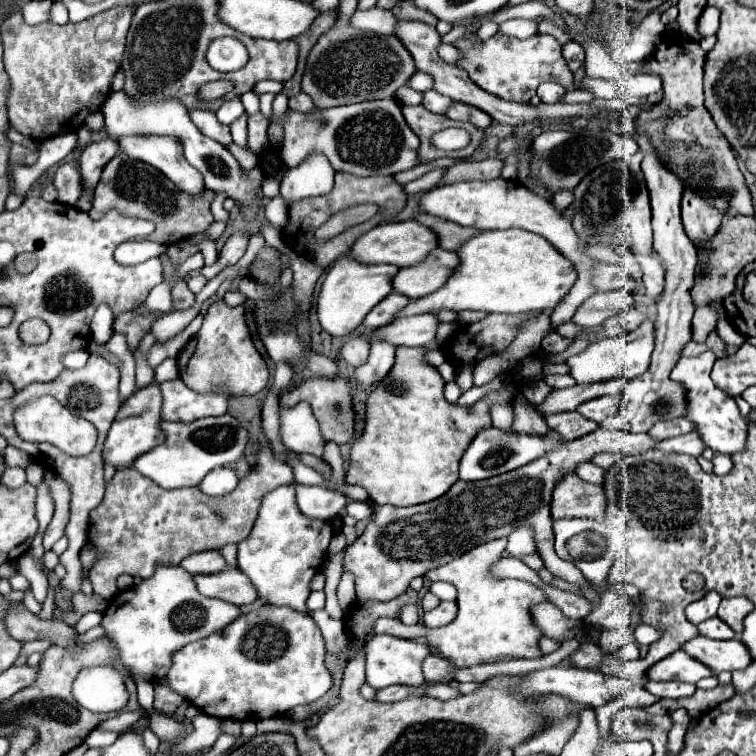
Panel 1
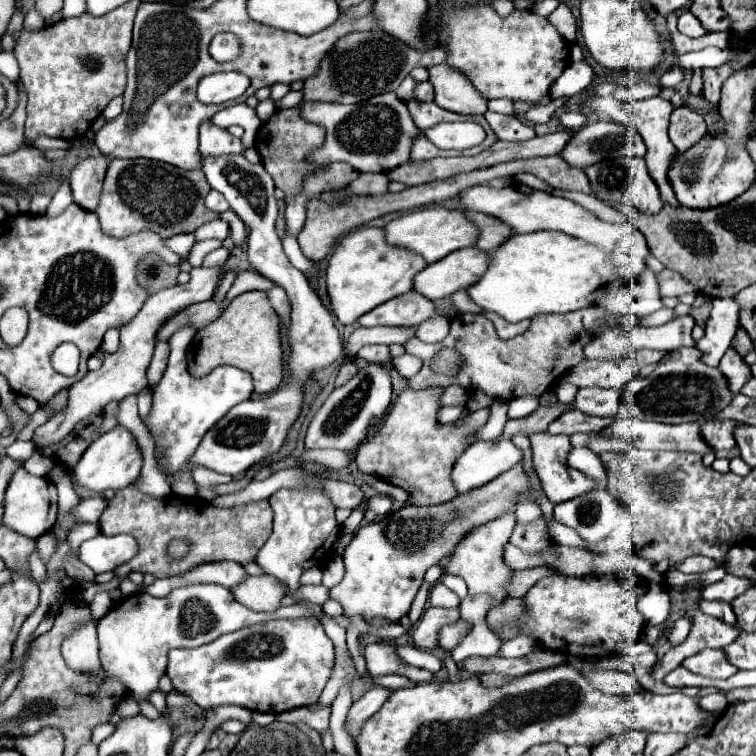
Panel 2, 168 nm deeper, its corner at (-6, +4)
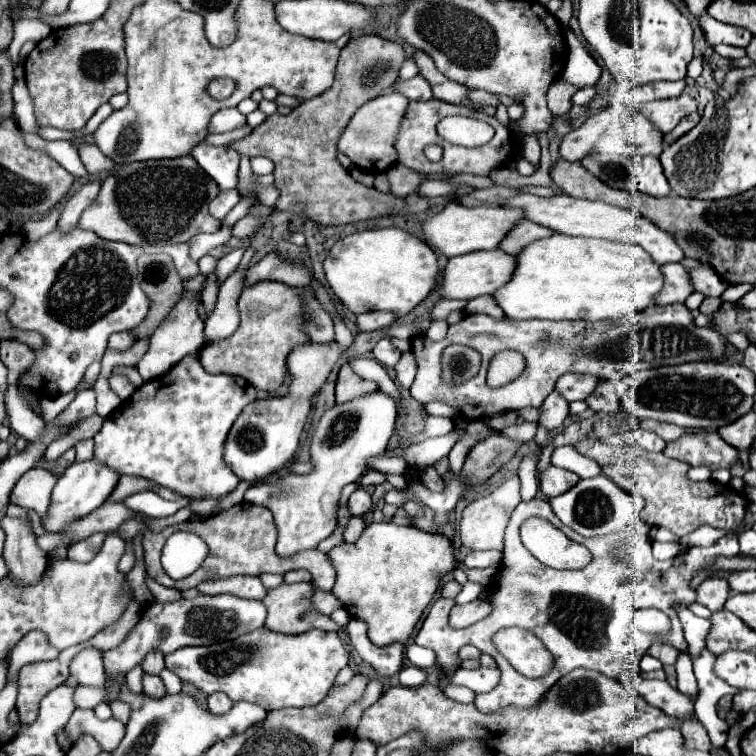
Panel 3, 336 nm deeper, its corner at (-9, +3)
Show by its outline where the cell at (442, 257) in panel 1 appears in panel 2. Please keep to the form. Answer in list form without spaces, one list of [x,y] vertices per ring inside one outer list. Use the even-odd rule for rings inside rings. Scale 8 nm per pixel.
[[[461,248],[425,266],[413,278],[413,288],[429,300],[441,300],[477,282],[487,270],[489,256],[477,248]]]

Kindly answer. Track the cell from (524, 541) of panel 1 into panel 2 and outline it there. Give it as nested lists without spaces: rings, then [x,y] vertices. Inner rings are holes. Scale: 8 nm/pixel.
[[[519,502],[517,512],[515,512],[517,522],[519,522],[519,524],[525,524],[525,526],[527,526],[527,524],[533,524],[535,520],[539,520],[539,518],[541,518],[541,514],[543,514],[543,512],[541,512],[541,508],[539,508],[539,506],[535,506],[533,502],[529,502],[529,504],[527,504],[527,502],[525,502],[525,504],[523,504],[523,502]]]

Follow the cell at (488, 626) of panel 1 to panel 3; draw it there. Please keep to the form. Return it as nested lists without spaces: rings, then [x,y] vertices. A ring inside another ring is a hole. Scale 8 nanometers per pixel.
[[[512,477],[506,483],[502,483],[500,487],[496,487],[490,495],[476,499],[474,503],[470,503],[464,513],[462,513],[462,521],[460,521],[460,541],[466,549],[470,551],[484,551],[484,549],[502,549],[504,547],[504,531],[508,525],[508,519],[514,511],[514,507],[520,503],[520,479]]]

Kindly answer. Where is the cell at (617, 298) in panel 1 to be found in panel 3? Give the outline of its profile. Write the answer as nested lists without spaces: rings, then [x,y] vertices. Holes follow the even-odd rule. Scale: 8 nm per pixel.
[[[666,263],[662,267],[662,273],[664,273],[664,289],[656,295],[654,305],[682,303],[690,293],[694,293],[690,271],[682,263]]]

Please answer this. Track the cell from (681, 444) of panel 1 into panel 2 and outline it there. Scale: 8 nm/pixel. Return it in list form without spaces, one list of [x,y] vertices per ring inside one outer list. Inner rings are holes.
[[[735,420],[705,422],[705,424],[701,424],[701,438],[705,438],[705,442],[709,442],[709,448],[713,452],[731,450],[735,446],[733,424],[735,424]]]

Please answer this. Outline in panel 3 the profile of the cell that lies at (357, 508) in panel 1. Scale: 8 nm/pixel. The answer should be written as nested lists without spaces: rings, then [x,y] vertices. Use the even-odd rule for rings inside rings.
[[[392,489],[392,491],[388,491],[386,493],[386,503],[390,503],[390,505],[396,505],[396,507],[402,507],[406,501],[408,501],[408,495],[406,495],[406,491],[400,491],[400,489]]]

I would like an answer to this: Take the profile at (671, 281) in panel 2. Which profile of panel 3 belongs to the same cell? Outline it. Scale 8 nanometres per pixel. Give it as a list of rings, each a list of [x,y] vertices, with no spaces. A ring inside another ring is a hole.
[[[692,269],[690,277],[694,279],[692,285],[698,293],[704,293],[706,297],[720,297],[724,293],[724,289],[728,287],[728,283],[714,271],[714,269]]]

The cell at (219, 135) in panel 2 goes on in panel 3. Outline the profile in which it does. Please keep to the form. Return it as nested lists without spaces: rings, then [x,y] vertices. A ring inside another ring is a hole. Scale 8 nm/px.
[[[200,143],[192,149],[192,157],[212,177],[221,190],[235,189],[238,184],[240,155],[230,147],[210,147]]]

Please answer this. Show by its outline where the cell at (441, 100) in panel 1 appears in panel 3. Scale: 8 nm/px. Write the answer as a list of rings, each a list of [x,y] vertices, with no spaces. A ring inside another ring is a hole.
[[[416,75],[412,79],[406,79],[406,81],[398,79],[392,85],[392,89],[394,91],[400,91],[402,95],[406,95],[408,99],[414,99],[414,101],[428,101],[428,99],[432,99],[430,83],[424,77],[420,77],[420,75]]]

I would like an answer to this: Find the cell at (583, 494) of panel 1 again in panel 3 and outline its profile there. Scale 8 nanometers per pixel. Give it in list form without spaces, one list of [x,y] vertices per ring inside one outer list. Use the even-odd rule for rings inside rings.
[[[550,465],[546,471],[540,473],[540,489],[548,499],[552,499],[560,493],[566,493],[568,489],[572,489],[576,485],[576,481],[580,481],[578,475],[566,471],[566,469],[558,469],[554,465]]]

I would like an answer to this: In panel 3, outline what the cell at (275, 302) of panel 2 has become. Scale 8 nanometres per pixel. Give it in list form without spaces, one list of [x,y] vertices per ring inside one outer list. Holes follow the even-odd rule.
[[[312,299],[306,305],[306,309],[308,309],[308,317],[310,317],[310,321],[306,325],[310,339],[316,343],[332,343],[334,341],[334,323],[332,323],[330,315],[322,309],[322,305],[316,299]]]

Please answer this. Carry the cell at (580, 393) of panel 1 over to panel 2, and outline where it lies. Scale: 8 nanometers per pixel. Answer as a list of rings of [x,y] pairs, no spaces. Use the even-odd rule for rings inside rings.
[[[555,402],[551,406],[539,406],[535,412],[531,412],[525,418],[519,420],[509,420],[505,426],[505,432],[501,438],[511,438],[513,434],[535,434],[535,432],[545,432],[547,426],[561,414],[573,410],[573,404],[563,404],[563,402]]]

